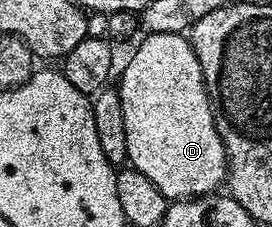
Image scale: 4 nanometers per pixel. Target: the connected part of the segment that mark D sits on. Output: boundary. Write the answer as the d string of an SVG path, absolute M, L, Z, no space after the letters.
M159 33L158 35L145 35L142 43L138 45L137 52L129 59L129 64L125 67L125 72L121 75L119 90L123 103L123 129L127 129L127 153L131 167L147 177L159 193L165 195L169 201L179 199L200 199L206 195L212 195L218 190L217 187L226 182L227 164L225 162L225 150L223 141L215 129L213 120L213 106L209 103L209 94L203 81L203 69L199 69L199 57L195 57L193 47L189 44L188 38L184 34L172 35L171 33Z

